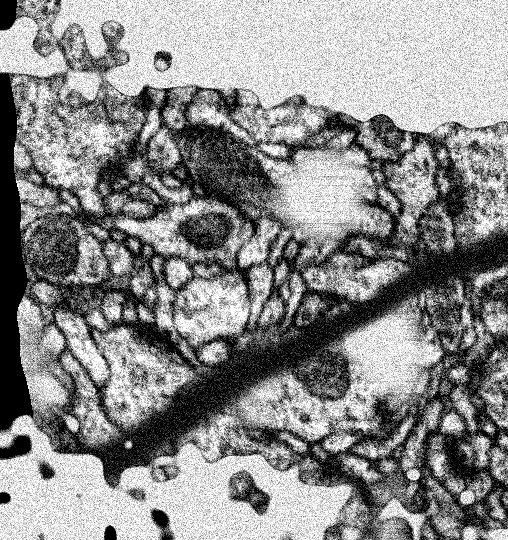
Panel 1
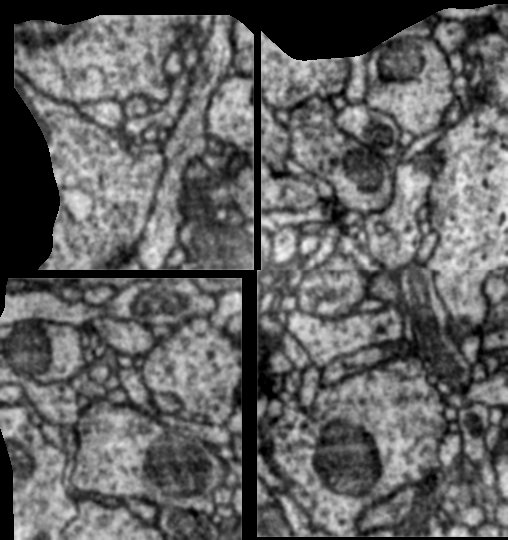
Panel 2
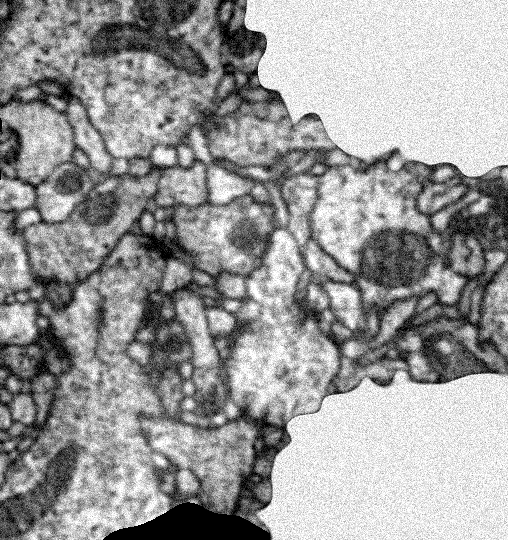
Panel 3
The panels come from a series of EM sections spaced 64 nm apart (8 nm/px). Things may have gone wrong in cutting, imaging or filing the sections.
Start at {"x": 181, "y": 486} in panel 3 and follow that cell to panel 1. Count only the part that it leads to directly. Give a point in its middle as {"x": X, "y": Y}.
{"x": 137, "y": 209}

